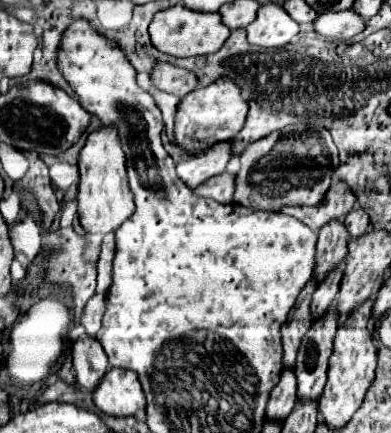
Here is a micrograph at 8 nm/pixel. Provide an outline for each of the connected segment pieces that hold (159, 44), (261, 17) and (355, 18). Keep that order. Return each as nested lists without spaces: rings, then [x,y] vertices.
[[[175,5],[165,11],[155,13],[149,25],[149,35],[151,35],[153,45],[167,55],[195,57],[195,55],[209,55],[209,53],[219,51],[223,43],[229,39],[231,29],[223,25],[219,13],[203,13],[203,11],[187,9],[185,5]]]
[[[277,3],[261,5],[255,23],[247,27],[247,39],[259,47],[283,47],[297,33],[299,25]]]
[[[353,9],[339,11],[339,13],[327,11],[327,13],[319,15],[319,19],[313,23],[313,27],[319,35],[325,35],[325,37],[337,39],[337,41],[347,41],[365,29],[365,19],[359,13],[355,13]]]

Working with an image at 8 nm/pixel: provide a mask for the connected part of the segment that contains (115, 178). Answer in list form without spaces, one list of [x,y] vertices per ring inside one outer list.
[[[101,125],[91,131],[85,147],[79,153],[79,219],[87,233],[111,233],[121,227],[125,219],[131,217],[135,203],[127,183],[127,159],[119,139],[119,131],[115,125]]]

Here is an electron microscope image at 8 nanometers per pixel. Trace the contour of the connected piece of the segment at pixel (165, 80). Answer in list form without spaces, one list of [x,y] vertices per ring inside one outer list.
[[[157,63],[155,73],[153,73],[153,83],[157,89],[163,89],[171,95],[185,97],[193,89],[199,87],[199,79],[193,71],[175,67],[171,63]]]

